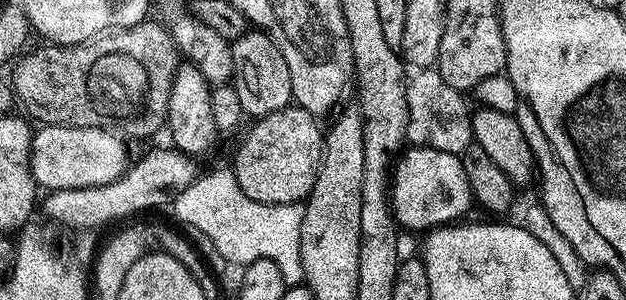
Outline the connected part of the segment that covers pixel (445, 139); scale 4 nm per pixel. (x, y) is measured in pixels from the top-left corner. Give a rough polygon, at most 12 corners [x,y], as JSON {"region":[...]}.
{"region":[[430,67],[407,81],[406,138],[464,153],[474,144],[462,90]]}

